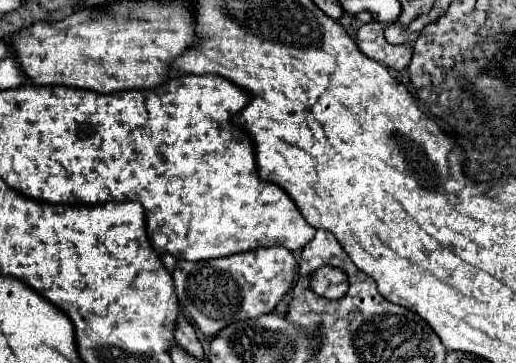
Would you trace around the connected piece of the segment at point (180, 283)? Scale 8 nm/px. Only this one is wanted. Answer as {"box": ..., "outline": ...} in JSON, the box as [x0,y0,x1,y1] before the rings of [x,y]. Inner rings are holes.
{"box":[172,246,296,336],"outline":[[[284,246],[248,250],[224,258],[186,262],[178,260],[172,278],[176,296],[186,316],[192,318],[196,328],[206,336],[216,336],[228,324],[258,318],[272,312],[278,302],[294,286],[296,260]]]}

